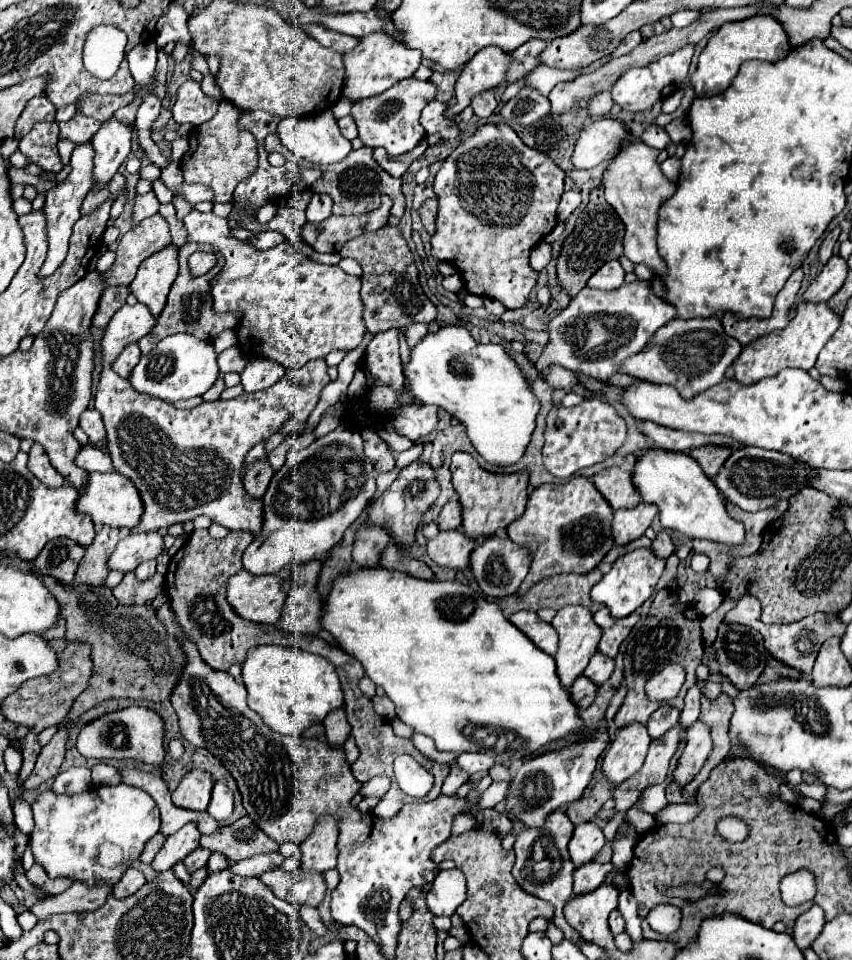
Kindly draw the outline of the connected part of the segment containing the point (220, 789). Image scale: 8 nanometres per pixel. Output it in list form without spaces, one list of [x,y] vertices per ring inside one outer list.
[[[215,782],[211,804],[209,804],[207,812],[215,820],[225,820],[233,814],[233,794],[229,792],[229,788],[223,782]]]

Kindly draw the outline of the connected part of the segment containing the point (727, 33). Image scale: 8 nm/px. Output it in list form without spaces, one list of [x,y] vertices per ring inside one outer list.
[[[757,14],[751,16],[749,20],[733,22],[733,24],[723,24],[707,42],[705,50],[699,56],[697,72],[693,74],[691,82],[695,82],[695,92],[697,96],[713,96],[721,94],[731,80],[737,74],[737,68],[745,60],[767,60],[767,62],[777,62],[785,58],[791,50],[789,38],[785,36],[785,28],[781,28],[779,20],[773,20],[771,14]]]

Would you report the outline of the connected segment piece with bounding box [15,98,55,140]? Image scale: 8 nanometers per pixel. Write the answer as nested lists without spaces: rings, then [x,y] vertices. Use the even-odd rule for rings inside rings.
[[[33,98],[33,100],[29,100],[27,108],[23,110],[23,114],[17,120],[15,138],[21,140],[21,136],[25,136],[29,132],[29,128],[33,128],[33,124],[37,124],[37,122],[51,122],[53,116],[55,116],[55,106],[47,98]]]

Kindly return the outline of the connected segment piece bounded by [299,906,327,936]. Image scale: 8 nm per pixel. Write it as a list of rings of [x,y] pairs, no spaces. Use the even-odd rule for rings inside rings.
[[[301,906],[299,910],[301,910],[301,916],[303,916],[305,924],[307,924],[307,926],[317,934],[317,936],[323,936],[323,934],[327,932],[325,924],[323,924],[323,922],[321,922],[321,918],[319,918],[317,908],[305,908],[305,906]]]

